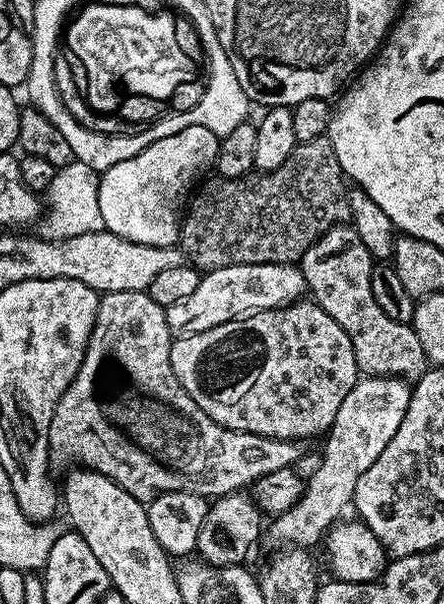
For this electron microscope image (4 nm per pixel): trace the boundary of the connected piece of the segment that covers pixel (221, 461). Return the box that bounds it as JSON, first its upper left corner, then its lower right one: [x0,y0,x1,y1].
[48,291,306,501]

